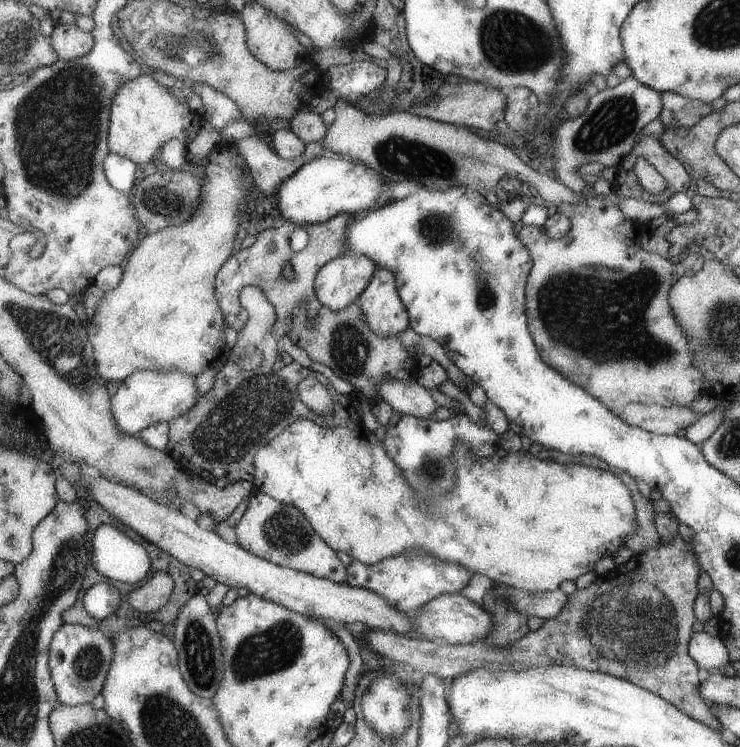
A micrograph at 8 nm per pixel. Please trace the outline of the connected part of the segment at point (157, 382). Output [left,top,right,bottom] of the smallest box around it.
[113,369,199,435]

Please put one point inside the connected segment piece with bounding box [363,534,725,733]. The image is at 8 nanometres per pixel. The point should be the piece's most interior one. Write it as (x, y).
(635, 622)

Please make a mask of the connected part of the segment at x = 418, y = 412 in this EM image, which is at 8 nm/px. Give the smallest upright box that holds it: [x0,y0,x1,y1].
[375,379,439,419]

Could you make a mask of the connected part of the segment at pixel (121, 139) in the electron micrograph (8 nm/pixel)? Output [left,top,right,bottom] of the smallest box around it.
[109,74,204,164]

